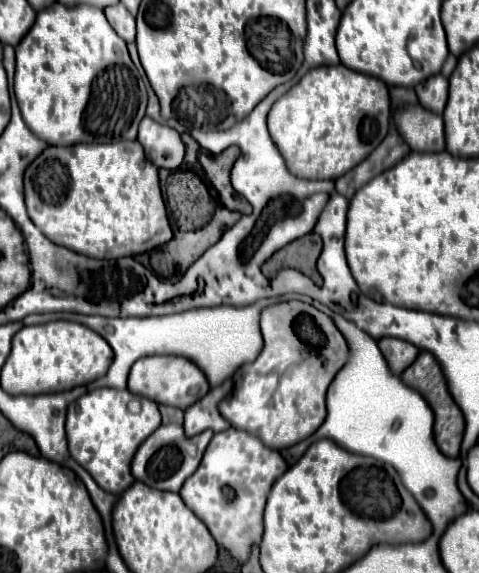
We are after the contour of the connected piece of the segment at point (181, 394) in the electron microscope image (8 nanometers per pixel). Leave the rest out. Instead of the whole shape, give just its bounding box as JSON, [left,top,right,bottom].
[128,356,210,410]

